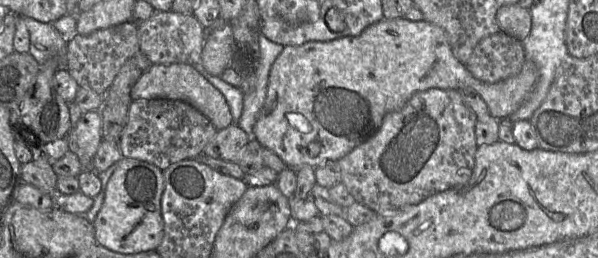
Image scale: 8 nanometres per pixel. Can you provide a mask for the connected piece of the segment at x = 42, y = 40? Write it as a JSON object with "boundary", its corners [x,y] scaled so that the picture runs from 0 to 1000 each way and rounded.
{"boundary":[[[37,62],[48,136],[48,205],[70,256],[87,217],[97,213],[104,229],[100,267],[109,267],[109,182],[115,151],[94,116],[87,89],[65,85],[59,74]]]}

